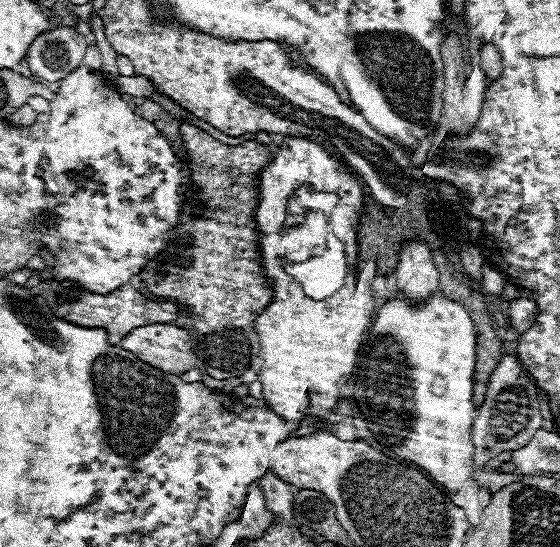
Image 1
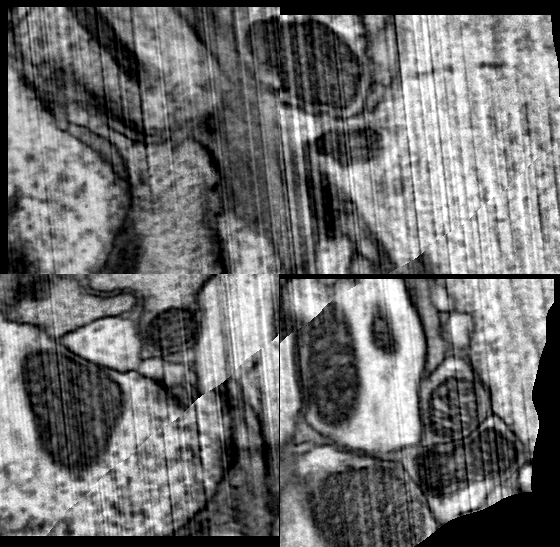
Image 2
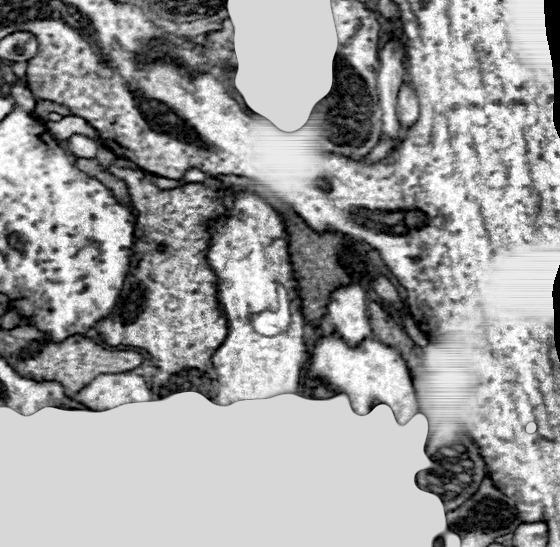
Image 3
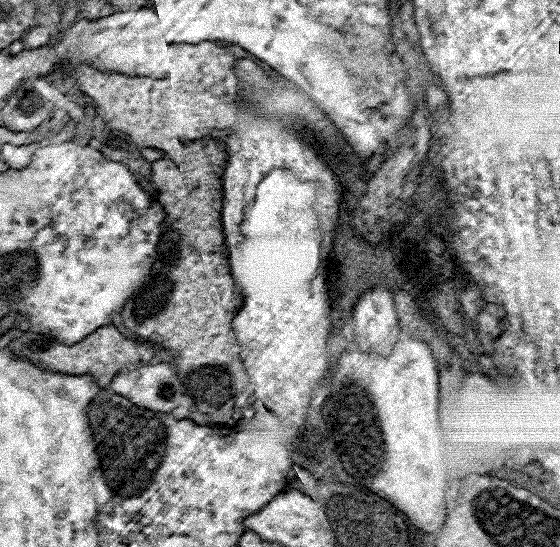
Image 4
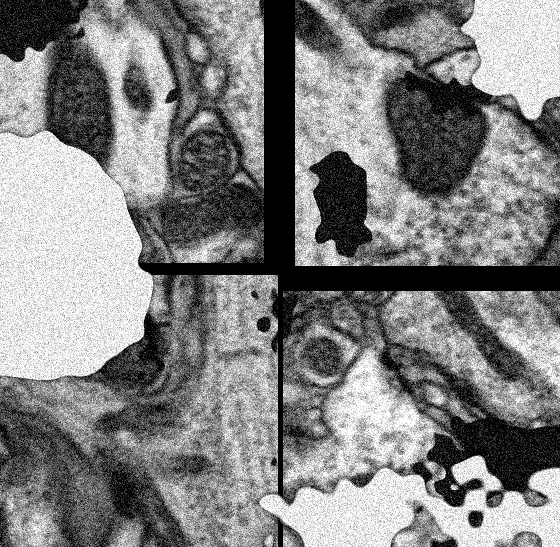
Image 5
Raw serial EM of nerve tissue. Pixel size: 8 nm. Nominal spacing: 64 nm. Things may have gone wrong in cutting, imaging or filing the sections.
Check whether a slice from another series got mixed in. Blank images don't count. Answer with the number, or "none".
none

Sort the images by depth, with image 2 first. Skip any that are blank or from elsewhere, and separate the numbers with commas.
2, 5, 3, 1, 4

